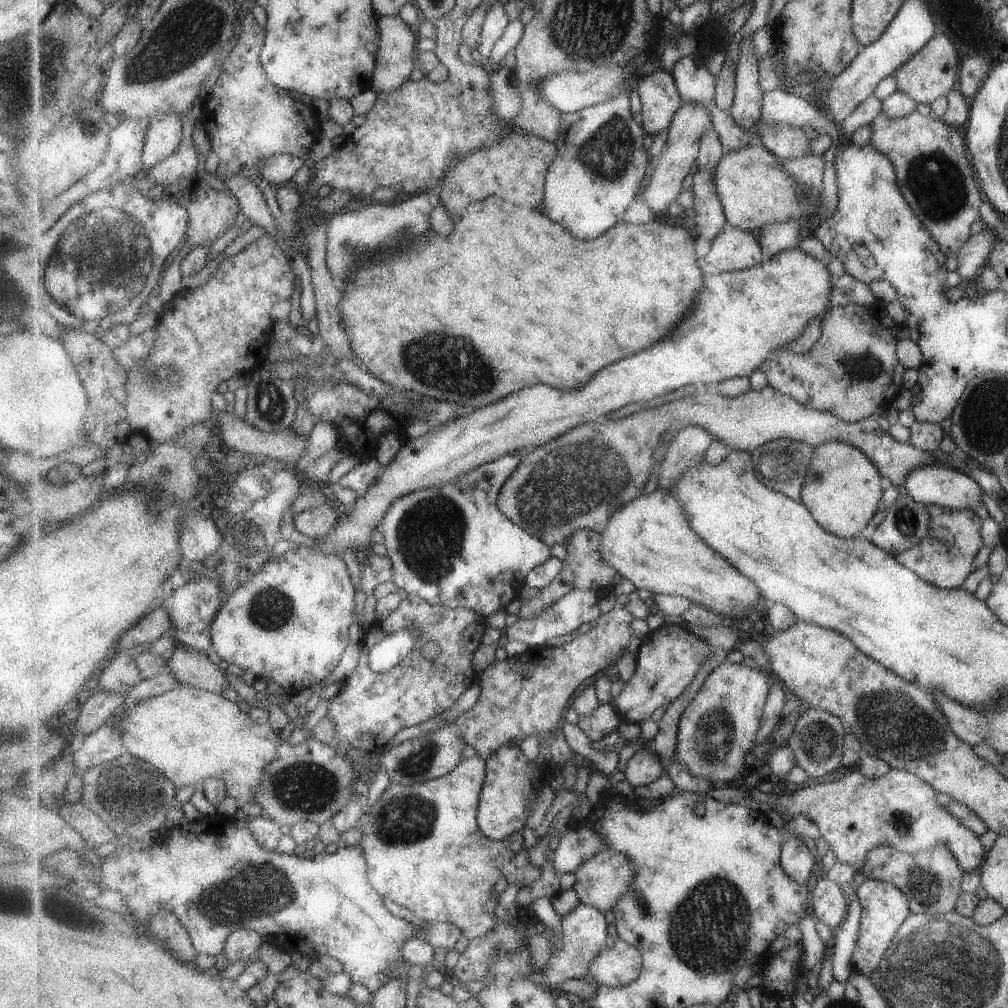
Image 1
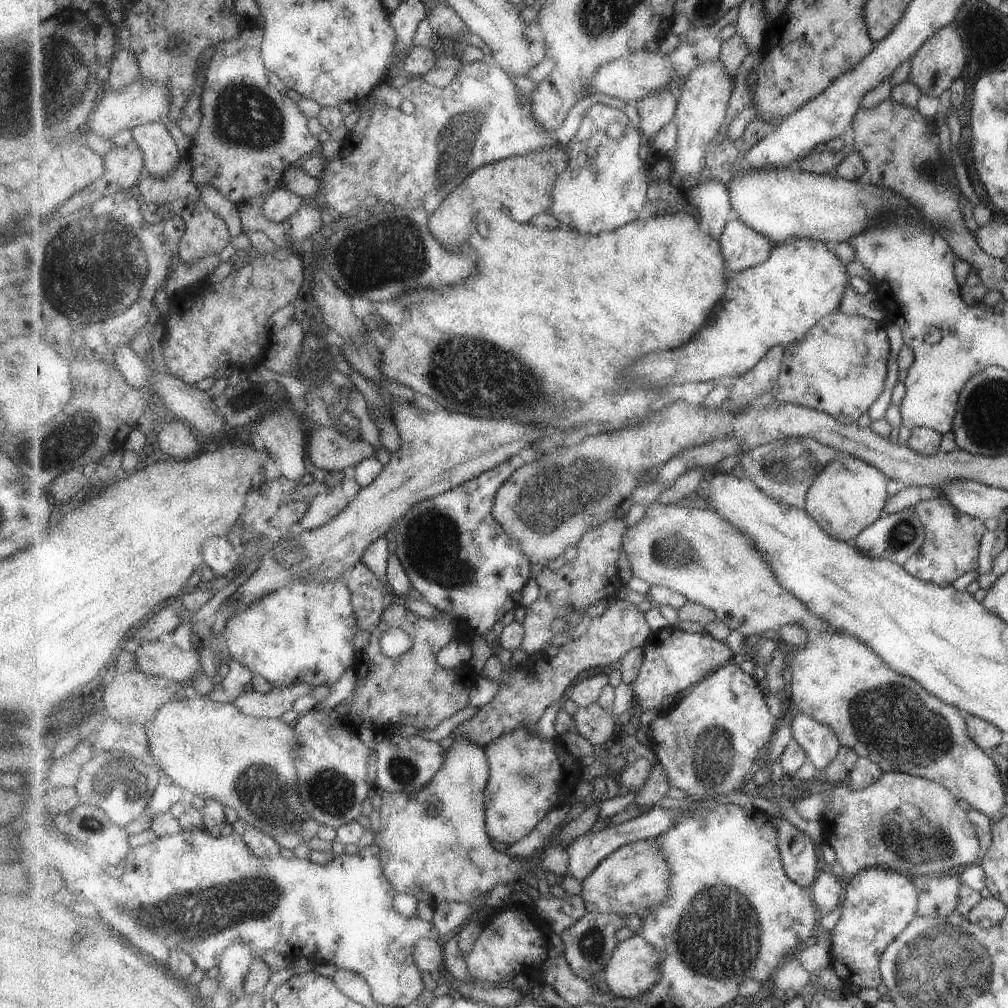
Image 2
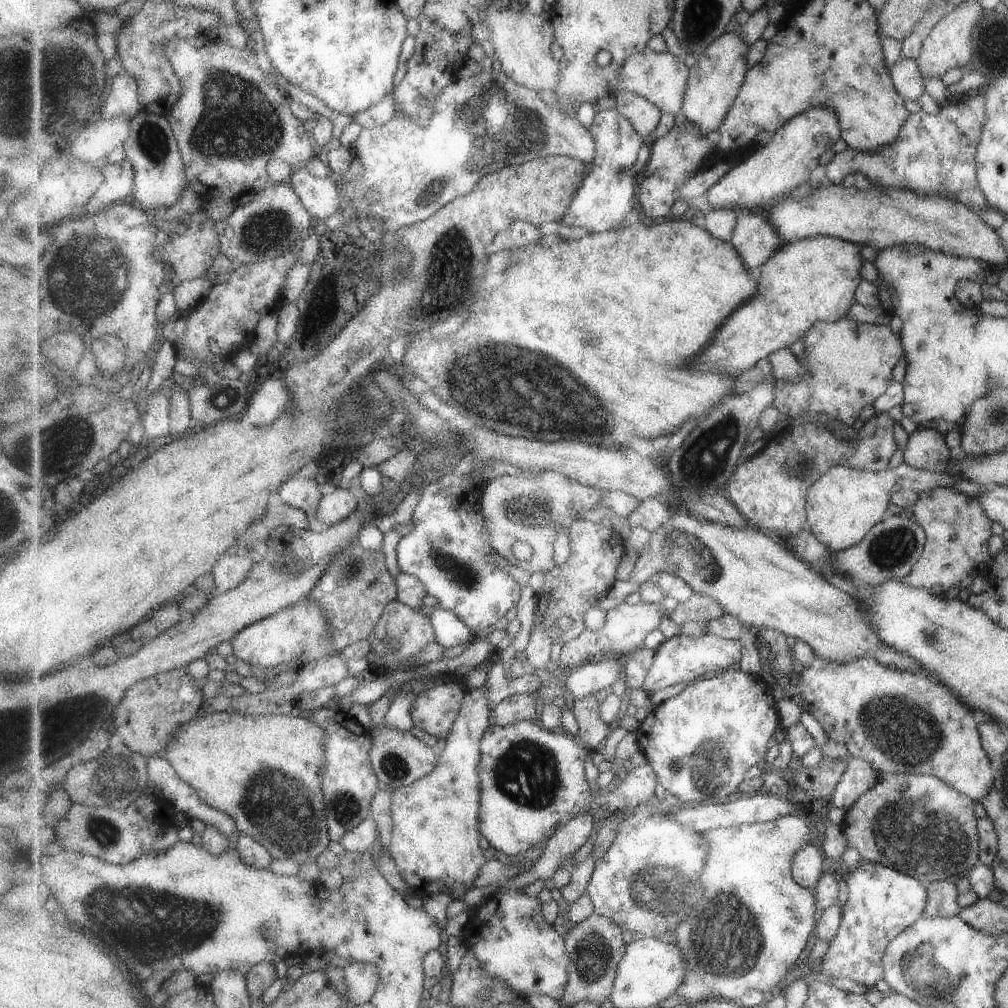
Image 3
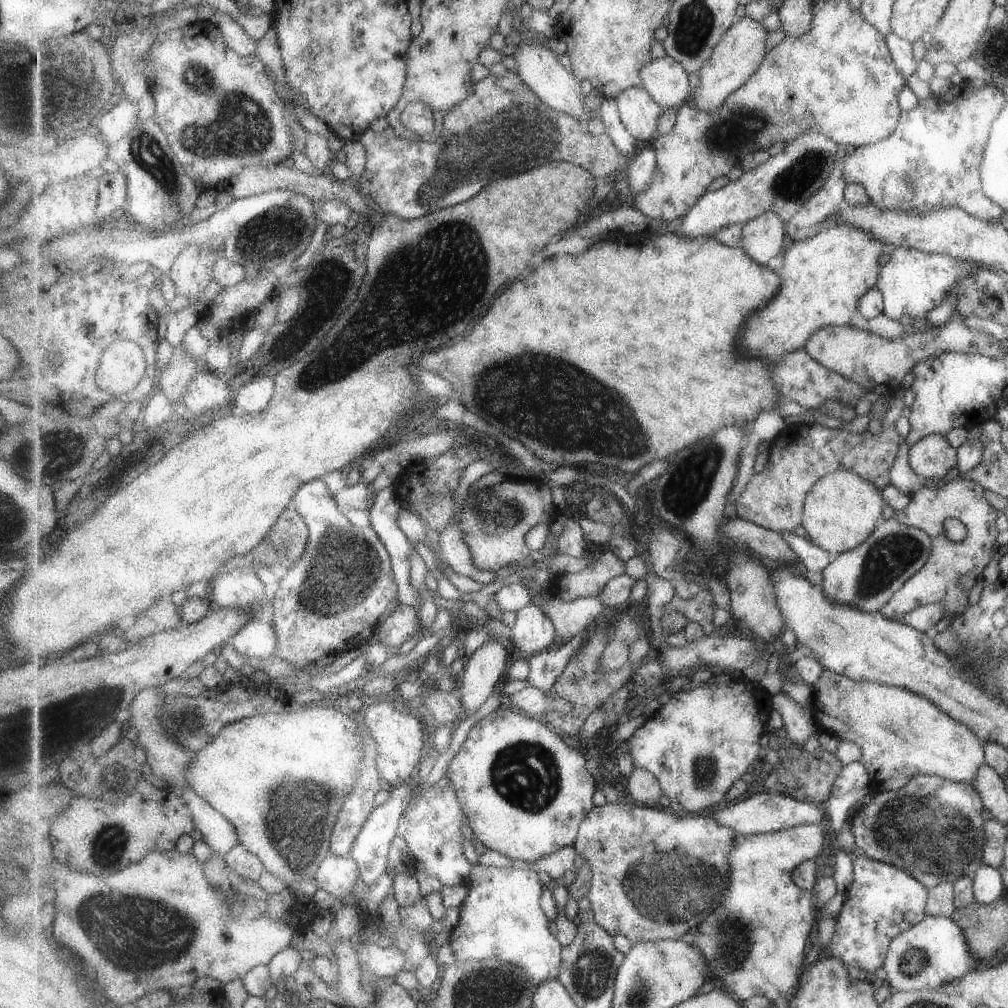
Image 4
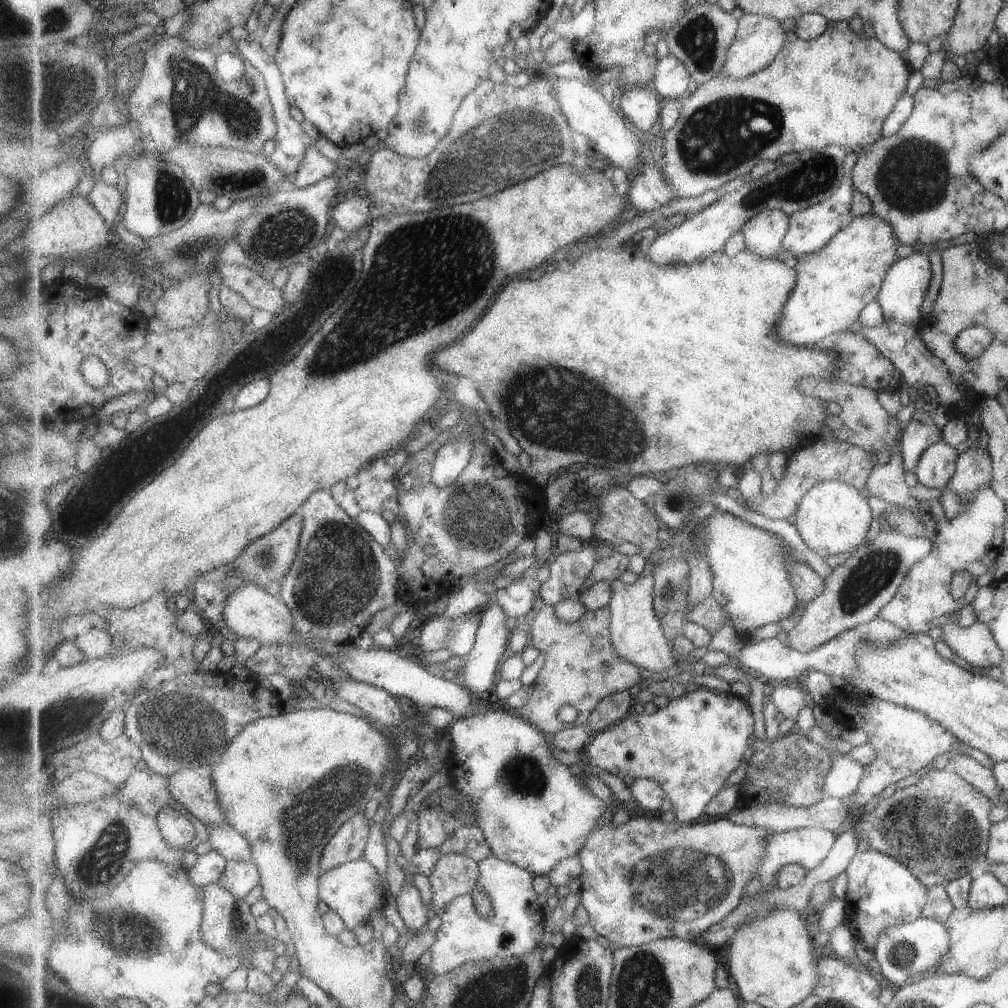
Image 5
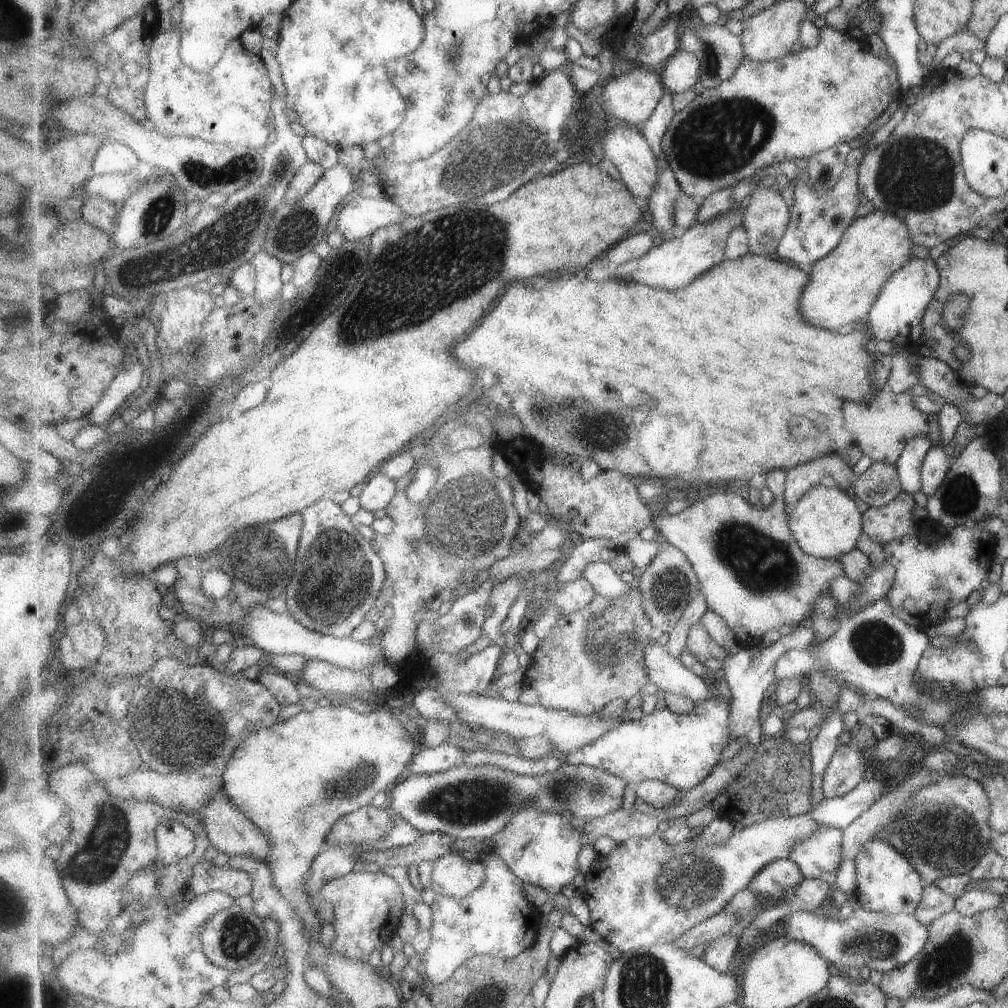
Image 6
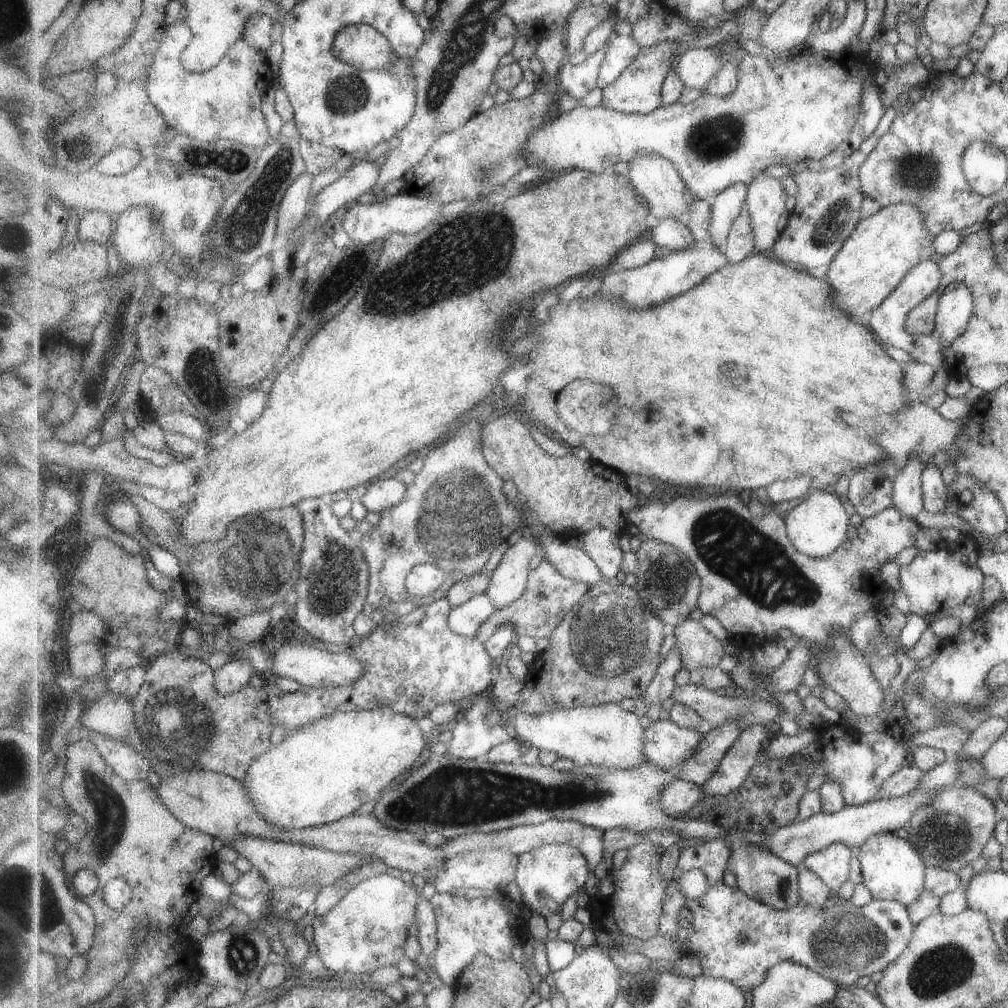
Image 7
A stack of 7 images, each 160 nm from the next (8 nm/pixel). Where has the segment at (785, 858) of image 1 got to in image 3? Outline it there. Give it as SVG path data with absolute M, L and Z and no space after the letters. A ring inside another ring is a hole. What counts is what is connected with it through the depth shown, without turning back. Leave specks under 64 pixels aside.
M812 842L805 844L805 847L797 852L796 860L793 860L792 874L800 886L813 890L817 887L824 874L823 855Z

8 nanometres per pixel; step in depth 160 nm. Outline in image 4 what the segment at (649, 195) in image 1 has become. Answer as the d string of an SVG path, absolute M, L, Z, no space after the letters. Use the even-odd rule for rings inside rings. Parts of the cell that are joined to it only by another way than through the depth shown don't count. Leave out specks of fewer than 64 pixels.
M744 16L737 21L715 47L713 56L707 61L707 64L697 72L699 85L695 91L691 92L689 101L706 111L720 107L728 96L743 87L764 63L765 57L770 51L765 46L767 36L769 34L761 21L753 20L749 16Z

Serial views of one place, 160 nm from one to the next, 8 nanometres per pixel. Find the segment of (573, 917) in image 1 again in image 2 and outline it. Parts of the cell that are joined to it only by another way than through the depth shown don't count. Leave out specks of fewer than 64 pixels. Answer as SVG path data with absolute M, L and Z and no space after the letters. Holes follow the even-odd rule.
M588 911L583 918L570 928L567 928L560 936L564 942L565 959L573 972L580 978L592 981L593 976L599 970L605 970L613 952L616 952L620 944L617 940L617 932L624 926L634 926L636 921L630 916L619 916L617 914L603 914Z

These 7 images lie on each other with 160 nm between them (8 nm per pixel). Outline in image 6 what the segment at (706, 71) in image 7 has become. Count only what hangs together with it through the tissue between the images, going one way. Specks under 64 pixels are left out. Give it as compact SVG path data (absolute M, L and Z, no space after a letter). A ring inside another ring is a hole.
M681 50L661 68L667 91L685 92L696 87L701 78L701 61L692 52Z

